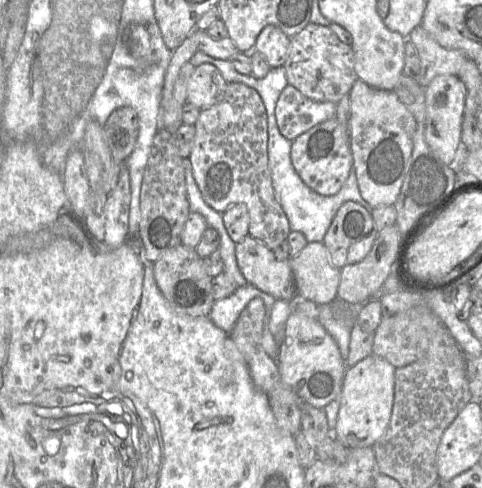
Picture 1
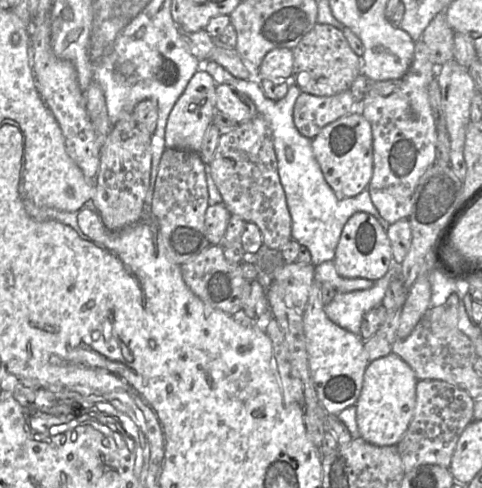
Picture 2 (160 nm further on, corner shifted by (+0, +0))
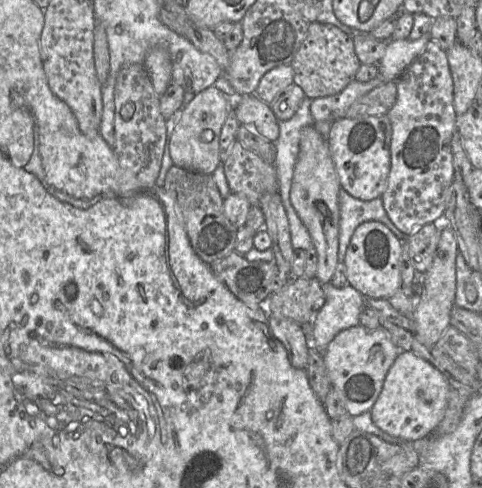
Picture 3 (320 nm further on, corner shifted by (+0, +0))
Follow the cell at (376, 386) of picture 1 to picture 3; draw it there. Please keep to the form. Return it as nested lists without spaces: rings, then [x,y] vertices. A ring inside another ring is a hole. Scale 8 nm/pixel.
[[[402,351],[390,367],[381,393],[370,410],[373,423],[384,432],[415,441],[428,436],[444,417],[451,384],[449,377],[429,361]]]

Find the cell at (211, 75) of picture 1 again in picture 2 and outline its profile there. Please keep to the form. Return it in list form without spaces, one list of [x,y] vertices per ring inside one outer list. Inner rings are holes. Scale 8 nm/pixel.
[[[217,84],[215,93],[217,113],[225,114],[238,123],[250,121],[258,115],[253,101],[235,87]]]

